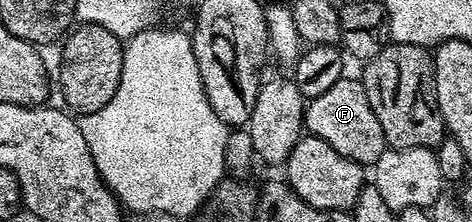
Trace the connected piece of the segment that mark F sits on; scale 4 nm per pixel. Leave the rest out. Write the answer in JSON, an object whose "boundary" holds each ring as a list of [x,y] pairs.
{"boundary":[[[351,75],[337,79],[329,91],[306,102],[303,124],[310,136],[325,139],[333,151],[364,167],[374,166],[375,161],[381,159],[384,149],[388,148],[381,123],[377,123],[377,115],[373,115],[373,107],[369,107],[369,95],[365,95],[362,80],[355,78],[354,81]]]}

